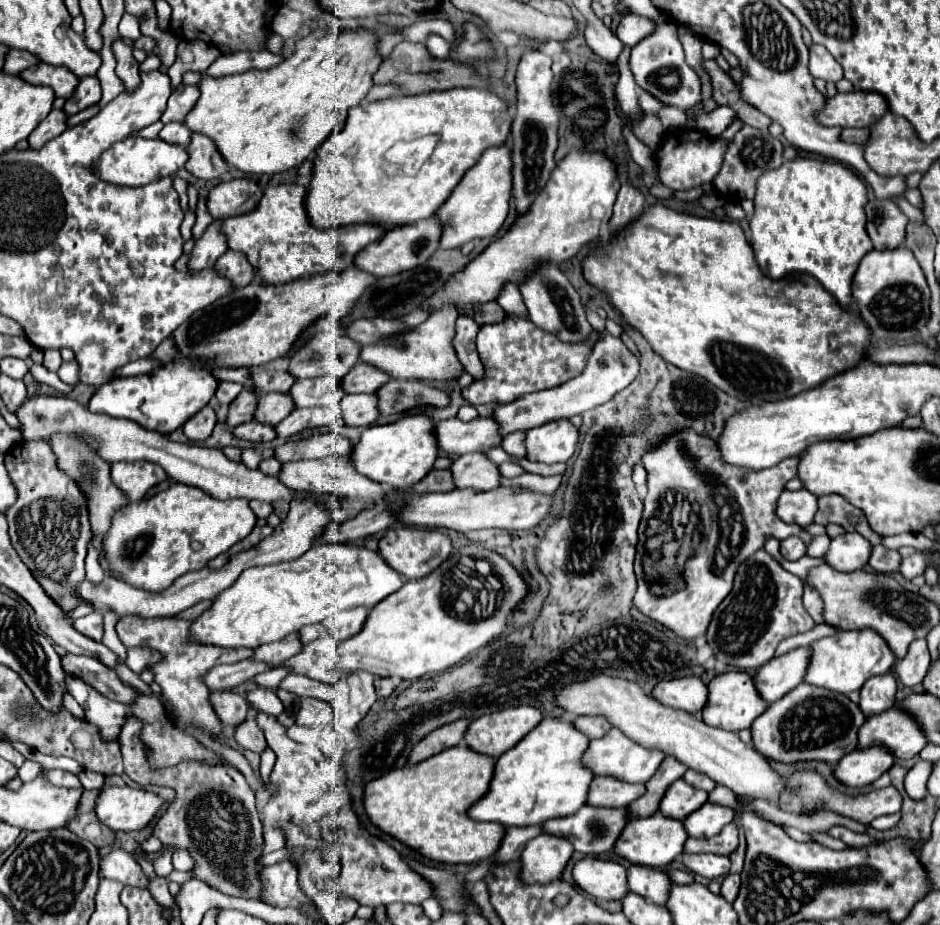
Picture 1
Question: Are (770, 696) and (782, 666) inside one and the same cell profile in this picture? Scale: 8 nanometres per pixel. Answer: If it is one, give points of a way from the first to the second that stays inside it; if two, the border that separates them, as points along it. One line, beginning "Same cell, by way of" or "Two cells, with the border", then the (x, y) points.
Same cell, by way of (783, 685)

